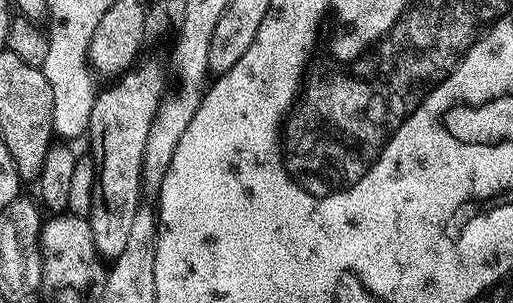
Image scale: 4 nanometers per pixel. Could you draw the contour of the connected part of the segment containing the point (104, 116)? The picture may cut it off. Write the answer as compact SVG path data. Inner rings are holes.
M140 60L132 69L125 70L108 87L101 89L94 100L93 112L90 113L89 128L86 133L87 140L92 141L90 157L96 164L96 195L92 201L92 235L94 244L98 248L101 258L114 260L122 256L130 237L130 228L134 225L134 216L142 208L140 196L144 186L144 172L142 162L146 152L146 138L150 136L150 128L160 103L166 97L164 90L164 70L156 62Z

